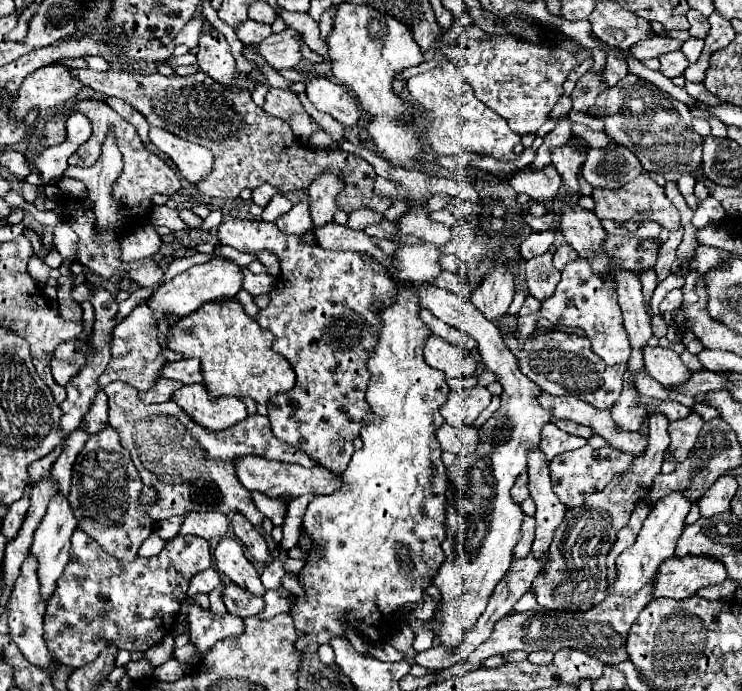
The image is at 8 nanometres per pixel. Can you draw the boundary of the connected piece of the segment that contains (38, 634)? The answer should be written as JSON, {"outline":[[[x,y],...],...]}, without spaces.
{"outline":[[[28,553],[28,557],[24,559],[22,567],[20,567],[20,577],[14,581],[8,605],[6,605],[6,615],[8,615],[8,629],[12,639],[16,641],[16,645],[20,647],[22,655],[36,667],[40,665],[48,665],[48,657],[50,651],[46,647],[44,641],[44,611],[46,611],[46,603],[40,597],[40,581],[38,581],[38,559]]]}

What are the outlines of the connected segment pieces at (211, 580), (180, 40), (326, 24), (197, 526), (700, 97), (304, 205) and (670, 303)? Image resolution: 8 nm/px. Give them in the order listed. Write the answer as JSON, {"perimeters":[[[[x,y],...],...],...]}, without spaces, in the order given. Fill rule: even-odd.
{"perimeters":[[[[208,567],[206,571],[196,573],[196,577],[192,577],[186,595],[188,595],[188,597],[196,597],[196,595],[200,595],[200,593],[210,593],[218,583],[220,583],[218,571],[212,569],[212,567]]],[[[194,17],[174,39],[176,45],[190,45],[190,47],[196,47],[198,45],[198,39],[200,39],[200,29],[202,29],[202,23],[204,23],[204,17]]],[[[332,6],[322,14],[319,21],[319,29],[321,37],[325,38],[328,36],[328,34],[330,34],[333,25],[332,17],[334,16],[335,12],[336,7]]],[[[188,513],[184,525],[180,527],[178,533],[184,535],[198,535],[204,539],[216,539],[224,537],[228,533],[228,519],[224,513]]],[[[686,81],[684,87],[687,93],[692,95],[696,101],[702,101],[702,103],[708,103],[708,105],[718,105],[718,103],[720,103],[720,101],[716,101],[716,97],[704,87],[703,83]]],[[[308,195],[302,197],[302,201],[296,203],[288,213],[280,215],[276,219],[276,225],[278,225],[278,229],[284,229],[284,233],[306,233],[306,231],[312,231]]],[[[674,289],[667,293],[664,300],[660,303],[660,313],[664,314],[666,312],[678,309],[681,307],[682,303],[682,293],[681,289]]]]}

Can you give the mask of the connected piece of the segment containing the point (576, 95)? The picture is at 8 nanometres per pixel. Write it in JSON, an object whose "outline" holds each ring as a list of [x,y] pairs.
{"outline":[[[586,71],[582,75],[582,79],[578,81],[578,85],[574,87],[572,91],[572,103],[574,103],[574,109],[578,111],[584,111],[584,109],[590,109],[598,97],[598,93],[604,89],[606,85],[602,83],[602,73],[592,73],[592,71]]]}

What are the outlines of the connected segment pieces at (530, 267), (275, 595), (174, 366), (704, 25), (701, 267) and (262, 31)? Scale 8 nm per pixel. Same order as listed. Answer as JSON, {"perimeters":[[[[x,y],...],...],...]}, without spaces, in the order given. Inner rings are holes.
{"perimeters":[[[[550,251],[526,261],[526,283],[530,295],[538,297],[541,304],[544,297],[550,297],[554,293],[558,281],[560,281],[560,271],[554,267]]],[[[284,587],[274,589],[274,591],[266,591],[264,599],[270,599],[270,603],[266,603],[264,611],[258,615],[260,619],[272,619],[280,613],[288,613],[290,611],[290,603],[288,603],[288,591]]],[[[182,359],[182,361],[172,361],[166,363],[160,369],[162,377],[168,379],[178,379],[184,385],[192,385],[192,383],[202,383],[202,373],[200,373],[200,361],[196,359]]],[[[690,9],[688,13],[686,13],[686,17],[688,17],[688,21],[690,21],[690,35],[694,35],[694,37],[706,37],[706,33],[708,33],[708,29],[710,29],[710,25],[708,25],[708,21],[706,21],[706,17],[704,15],[700,15],[698,11],[694,11],[694,9]]],[[[698,245],[696,257],[690,259],[690,269],[698,269],[700,273],[706,273],[706,271],[718,267],[724,257],[726,257],[726,251],[722,251],[722,249],[714,249],[714,247],[708,247],[708,245]]],[[[248,19],[246,23],[242,23],[238,29],[236,29],[236,35],[242,43],[260,43],[264,41],[268,35],[272,35],[272,25],[268,23],[258,23],[258,21],[252,21]]]]}

